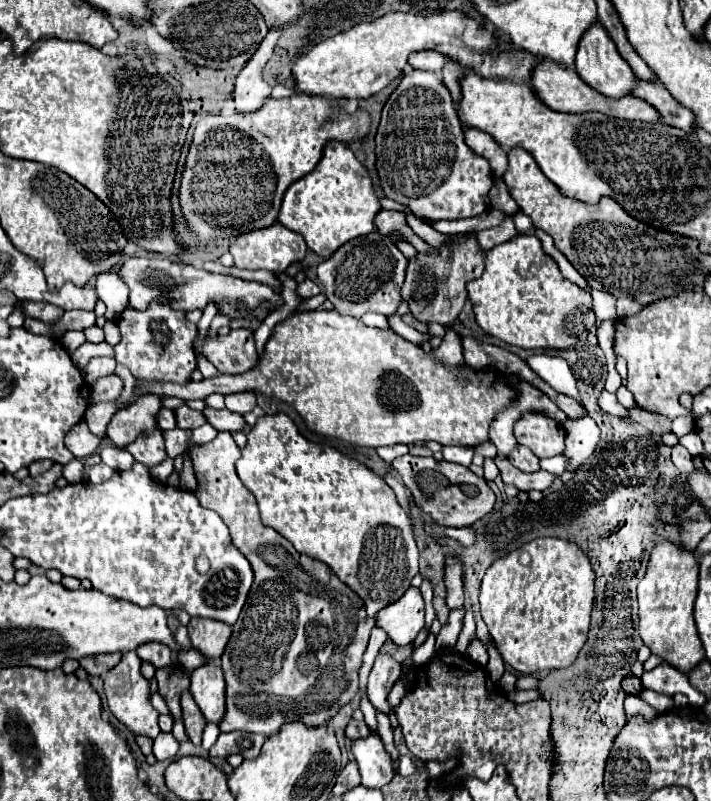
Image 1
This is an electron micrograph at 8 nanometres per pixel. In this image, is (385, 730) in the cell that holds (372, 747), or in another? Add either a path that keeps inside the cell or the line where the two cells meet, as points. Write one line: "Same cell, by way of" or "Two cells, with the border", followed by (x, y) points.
Two cells, with the border (379, 736), (379, 738), (383, 741), (384, 747), (387, 749), (387, 752), (390, 754), (390, 757), (392, 758), (393, 766), (396, 768)

